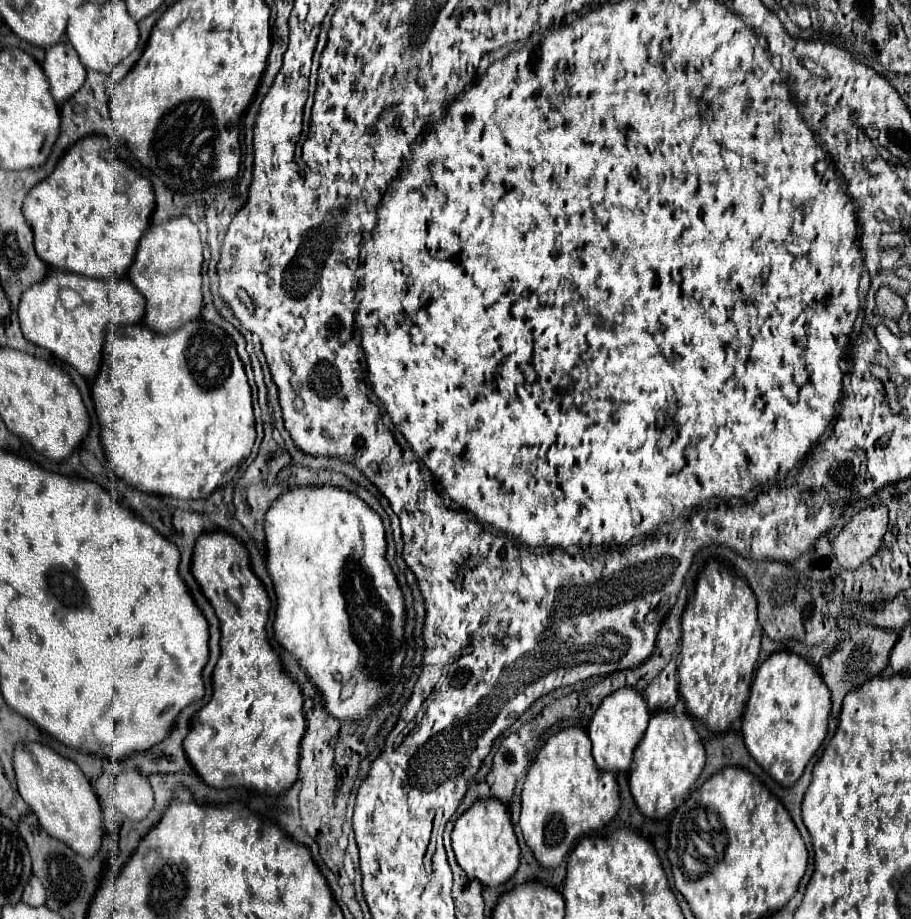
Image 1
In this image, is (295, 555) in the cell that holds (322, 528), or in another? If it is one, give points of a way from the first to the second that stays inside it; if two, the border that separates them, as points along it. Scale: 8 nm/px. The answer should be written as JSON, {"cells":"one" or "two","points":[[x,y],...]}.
{"cells":"one","points":[[305,538]]}

